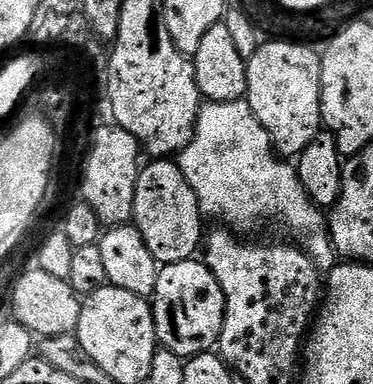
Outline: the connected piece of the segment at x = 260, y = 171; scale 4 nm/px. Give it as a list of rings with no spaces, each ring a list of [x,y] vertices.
[[[247,100],[201,104],[196,128],[192,131],[190,143],[178,154],[178,164],[182,175],[186,175],[186,183],[190,183],[194,195],[198,195],[200,212],[205,218],[212,220],[213,217],[216,223],[236,227],[232,225],[239,221],[281,217],[297,237],[299,248],[317,266],[337,264],[338,254],[332,247],[332,236],[328,233],[328,222],[321,206],[308,197],[299,172],[278,156],[270,135],[262,123],[258,123]]]

